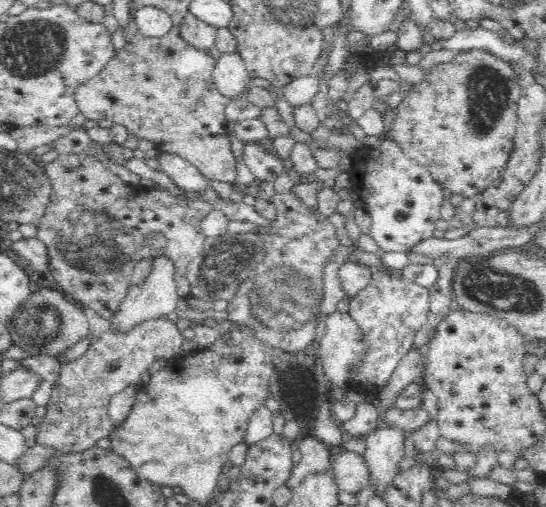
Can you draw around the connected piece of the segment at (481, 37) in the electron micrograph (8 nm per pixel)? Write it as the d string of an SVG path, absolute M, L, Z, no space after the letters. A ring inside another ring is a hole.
M481 26L476 28L467 27L465 32L453 35L450 40L441 40L434 44L434 46L441 48L485 49L495 56L499 55L503 60L514 60L515 62L527 55L523 45L521 41L513 44L513 46L503 44L494 34Z

